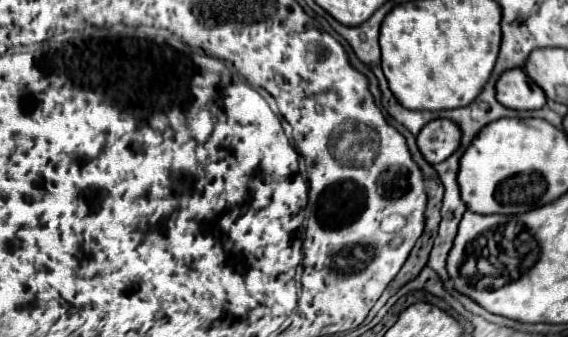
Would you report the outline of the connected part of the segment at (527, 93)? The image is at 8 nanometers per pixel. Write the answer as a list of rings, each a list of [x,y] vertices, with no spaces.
[[[508,69],[500,75],[496,83],[496,99],[510,109],[542,109],[546,97],[540,87],[536,87],[530,77],[520,69]]]

